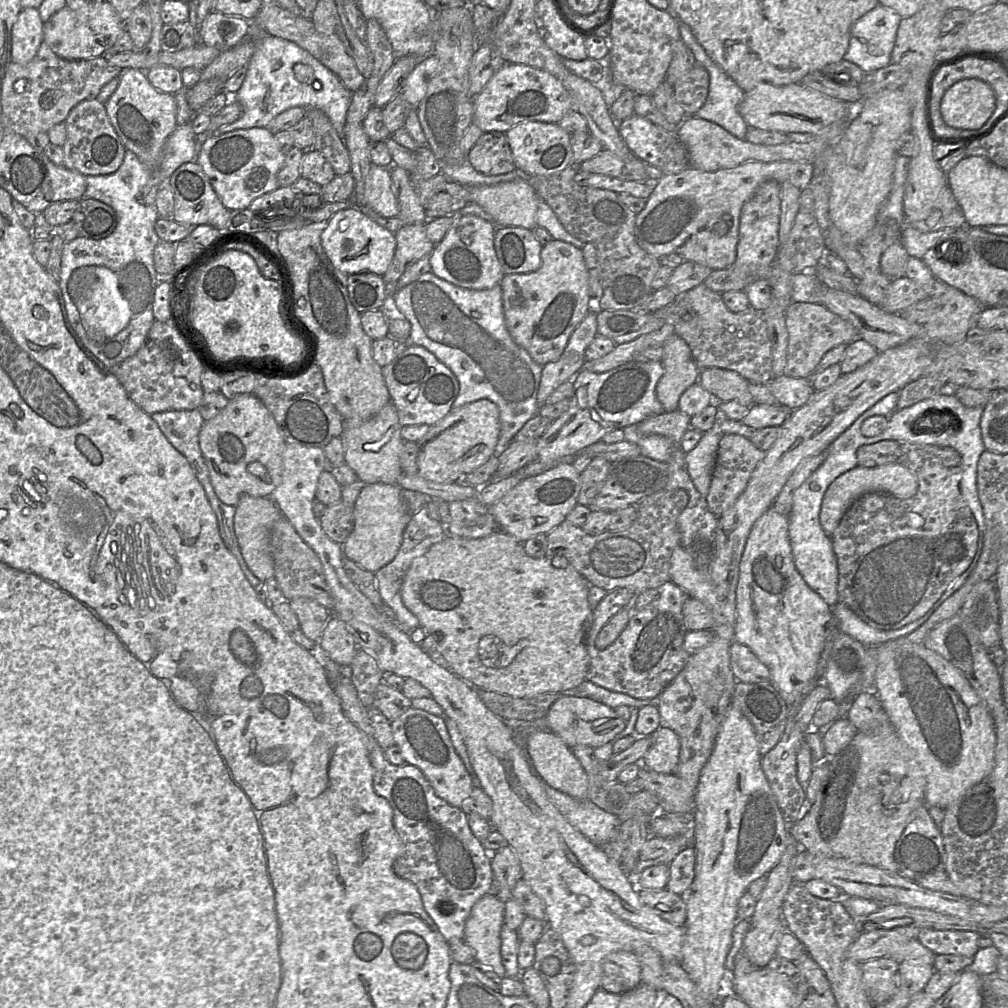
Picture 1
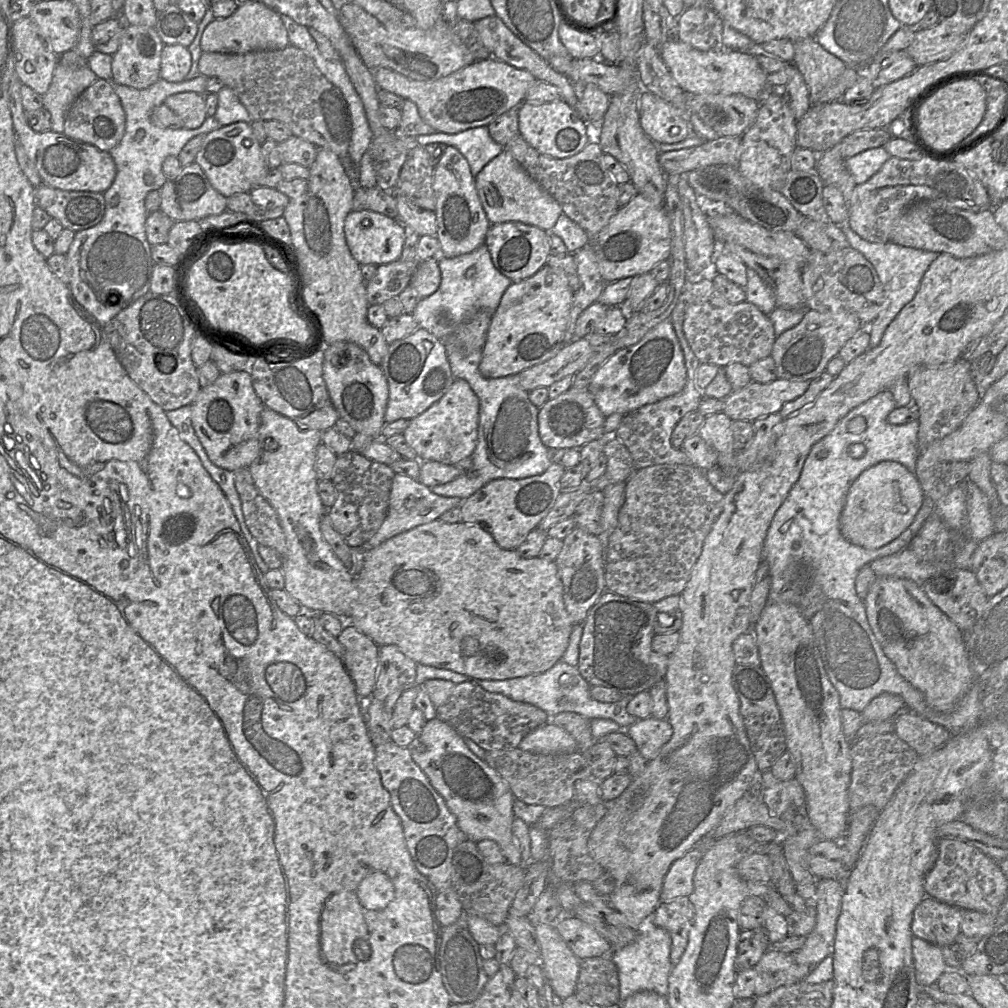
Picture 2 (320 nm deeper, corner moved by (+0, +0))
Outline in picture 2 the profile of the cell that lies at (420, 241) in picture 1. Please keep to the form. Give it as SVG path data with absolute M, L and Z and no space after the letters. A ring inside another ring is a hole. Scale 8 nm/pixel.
M396 260L378 265L377 273L366 284L367 300L370 305L383 305L392 297L397 297L409 286L419 261Z

